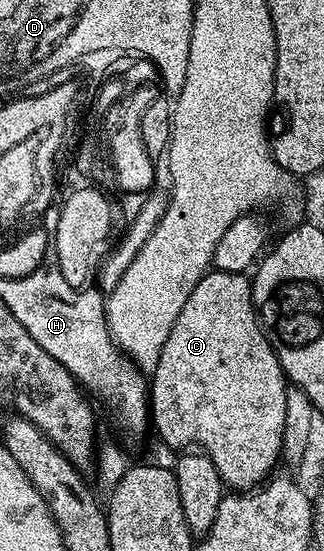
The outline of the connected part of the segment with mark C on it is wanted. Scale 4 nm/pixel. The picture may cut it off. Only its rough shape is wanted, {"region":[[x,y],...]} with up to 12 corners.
{"region":[[242,273],[188,293],[153,430],[223,484],[279,466],[288,380]]}

